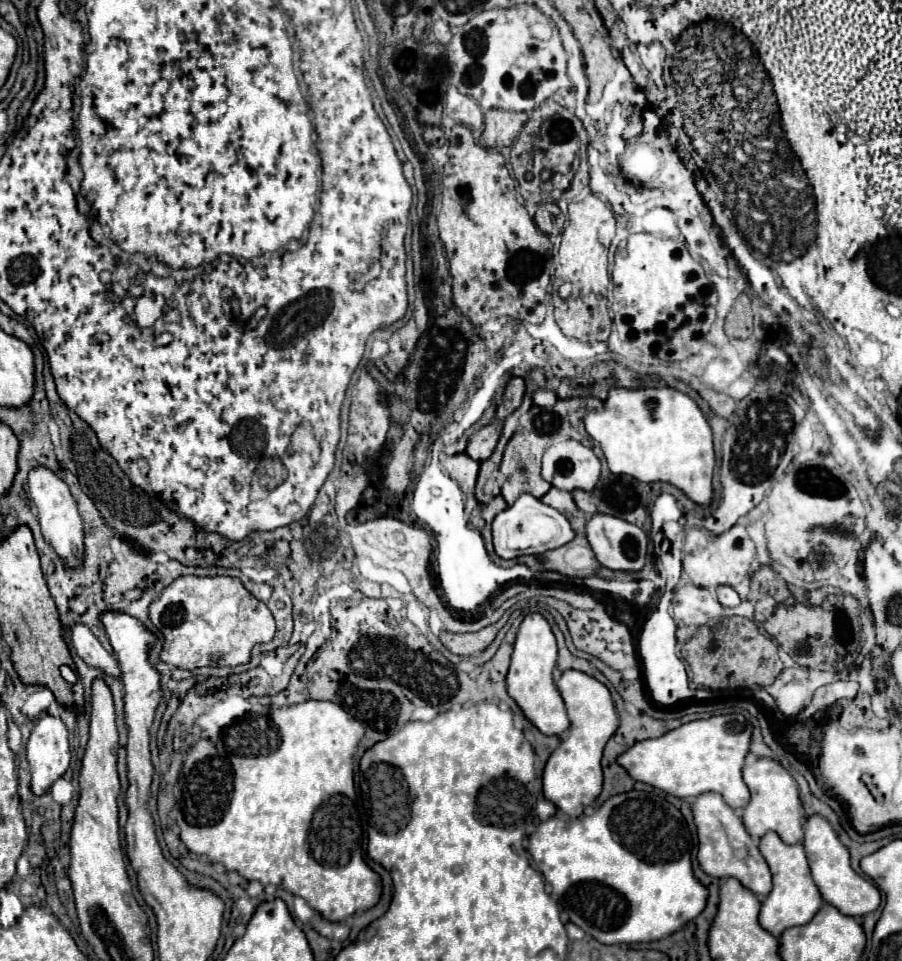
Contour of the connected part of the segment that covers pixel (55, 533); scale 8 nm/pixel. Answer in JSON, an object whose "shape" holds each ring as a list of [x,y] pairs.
{"shape":[[[35,467],[35,471],[31,471],[31,475],[29,475],[27,491],[29,491],[31,501],[37,507],[37,517],[39,517],[39,525],[41,525],[45,541],[63,559],[65,567],[71,567],[71,569],[81,567],[83,557],[85,557],[83,519],[77,511],[77,503],[71,495],[69,487],[65,485],[65,481],[61,481],[53,471],[47,471],[47,467]]]}

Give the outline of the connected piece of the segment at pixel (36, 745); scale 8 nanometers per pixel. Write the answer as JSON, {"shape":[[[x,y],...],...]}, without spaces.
{"shape":[[[45,715],[37,721],[27,741],[27,761],[31,767],[31,789],[43,795],[67,771],[71,761],[67,727],[59,717]]]}

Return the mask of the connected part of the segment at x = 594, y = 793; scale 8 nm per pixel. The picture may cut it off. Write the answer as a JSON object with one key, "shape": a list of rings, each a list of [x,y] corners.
{"shape":[[[563,671],[557,679],[557,687],[563,695],[567,715],[571,719],[569,737],[551,753],[545,773],[543,773],[543,793],[569,817],[579,817],[585,807],[589,807],[601,793],[603,787],[603,769],[601,757],[605,743],[613,737],[619,727],[619,715],[611,699],[609,689],[595,677],[583,671]]]}

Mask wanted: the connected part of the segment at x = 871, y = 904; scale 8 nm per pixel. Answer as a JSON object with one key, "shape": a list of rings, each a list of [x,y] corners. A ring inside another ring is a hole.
{"shape":[[[813,815],[807,819],[803,845],[807,851],[807,859],[811,865],[811,875],[815,879],[815,885],[819,887],[827,903],[831,903],[833,907],[839,907],[843,915],[851,915],[851,917],[863,917],[867,913],[873,913],[879,907],[881,903],[879,889],[853,871],[851,861],[849,861],[849,849],[839,841],[835,829],[825,817]]]}

